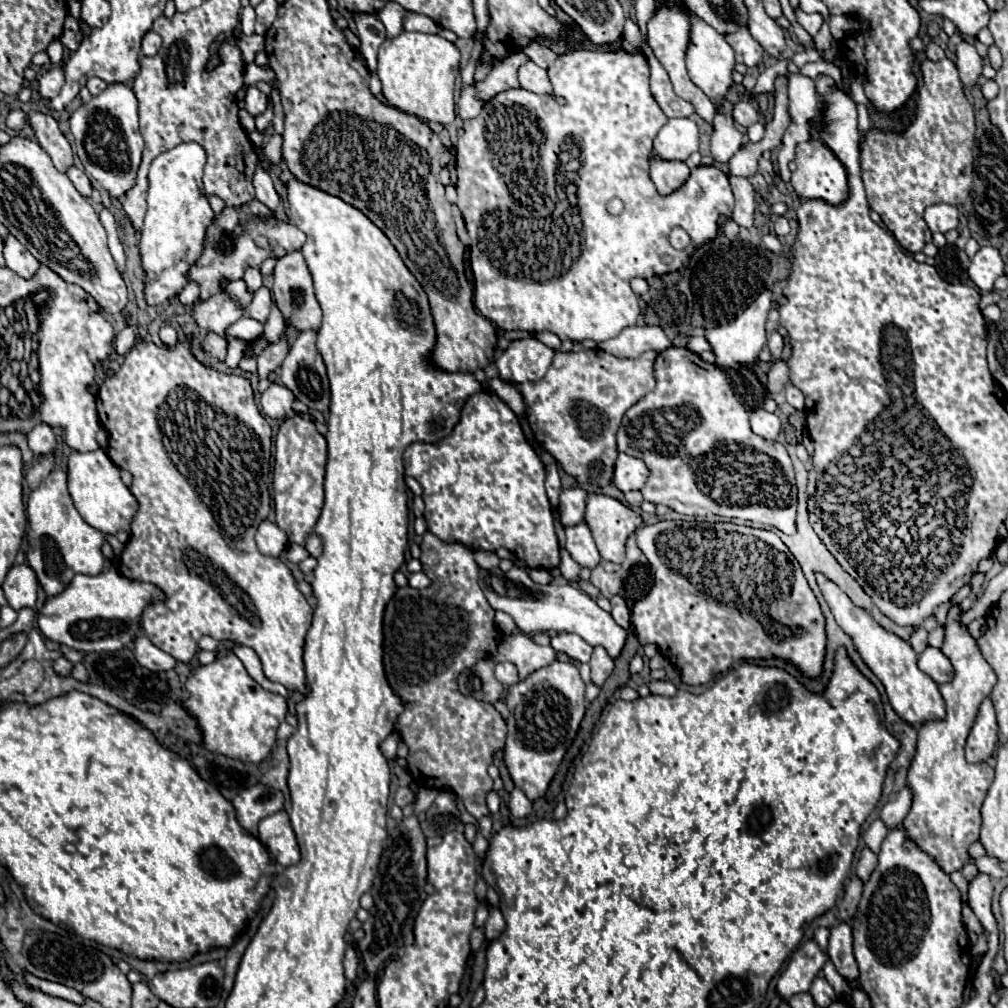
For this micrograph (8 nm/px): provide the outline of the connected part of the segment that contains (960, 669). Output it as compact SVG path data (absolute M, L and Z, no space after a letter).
M958 605L952 607L946 619L946 639L942 651L954 665L954 679L938 685L946 701L946 719L924 723L918 729L918 749L908 767L906 785L912 791L912 807L902 823L908 841L914 841L924 853L934 857L944 873L960 871L970 855L968 847L980 833L980 805L994 779L990 765L968 765L964 759L966 737L974 725L980 703L990 695L996 685L996 675L986 659L980 655L976 641L960 623Z

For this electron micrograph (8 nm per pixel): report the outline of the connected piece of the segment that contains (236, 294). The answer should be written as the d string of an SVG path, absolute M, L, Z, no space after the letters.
M230 281L230 283L226 283L226 293L232 295L242 305L248 305L252 301L252 293L248 293L244 281Z

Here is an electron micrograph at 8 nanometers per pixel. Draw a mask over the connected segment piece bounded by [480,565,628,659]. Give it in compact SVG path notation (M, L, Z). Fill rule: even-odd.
M514 565L508 573L502 573L500 569L484 571L484 577L480 577L480 585L484 589L484 595L492 609L508 613L522 633L576 633L580 635L588 645L598 647L602 645L606 653L616 659L626 643L628 631L622 629L610 613L600 609L596 601L592 601L586 593L582 593L578 587L568 583L548 583L548 585L536 585L524 569Z

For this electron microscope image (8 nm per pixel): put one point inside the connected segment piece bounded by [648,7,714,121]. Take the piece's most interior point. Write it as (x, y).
(668, 30)

